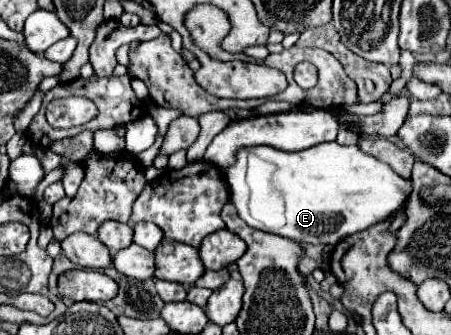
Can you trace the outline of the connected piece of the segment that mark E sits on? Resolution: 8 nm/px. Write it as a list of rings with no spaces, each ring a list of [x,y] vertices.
[[[323,143],[311,149],[283,153],[281,149],[271,149],[269,145],[259,145],[253,149],[257,157],[273,165],[269,177],[269,211],[267,227],[253,219],[247,209],[249,189],[245,183],[247,171],[247,149],[239,149],[235,163],[223,169],[223,177],[229,187],[229,201],[237,207],[237,213],[253,229],[275,233],[297,243],[329,245],[335,247],[343,237],[363,231],[399,211],[399,207],[411,195],[411,181],[399,177],[391,167],[379,159],[363,153],[357,145]]]

